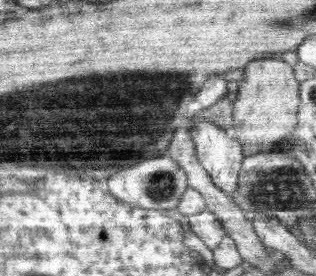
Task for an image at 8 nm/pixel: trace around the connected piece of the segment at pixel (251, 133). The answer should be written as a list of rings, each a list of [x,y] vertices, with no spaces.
[[[280,56],[255,59],[245,65],[244,79],[232,106],[232,133],[241,145],[245,157],[262,151],[268,152],[279,141],[287,138],[298,123],[299,81],[294,69]]]

